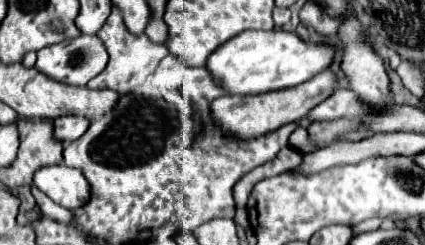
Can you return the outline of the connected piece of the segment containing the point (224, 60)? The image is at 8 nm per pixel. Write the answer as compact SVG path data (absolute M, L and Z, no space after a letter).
M246 30L222 44L206 64L206 70L230 92L238 96L262 94L270 90L290 88L306 82L318 72L326 70L336 56L336 48L328 44L304 42L296 32L286 30Z

